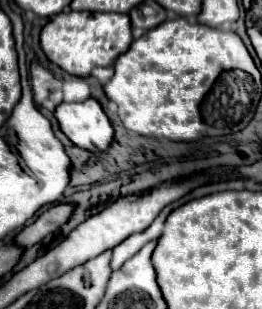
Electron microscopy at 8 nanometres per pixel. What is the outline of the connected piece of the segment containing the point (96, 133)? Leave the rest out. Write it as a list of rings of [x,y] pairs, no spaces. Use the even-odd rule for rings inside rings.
[[[90,97],[82,103],[62,103],[54,115],[62,133],[76,147],[86,151],[108,151],[114,129],[96,99]]]

